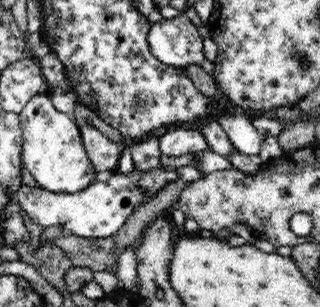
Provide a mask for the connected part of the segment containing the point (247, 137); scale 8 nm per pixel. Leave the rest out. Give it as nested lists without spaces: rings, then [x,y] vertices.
[[[218,115],[217,123],[225,130],[237,152],[245,155],[259,155],[265,137],[253,127],[246,116]]]

